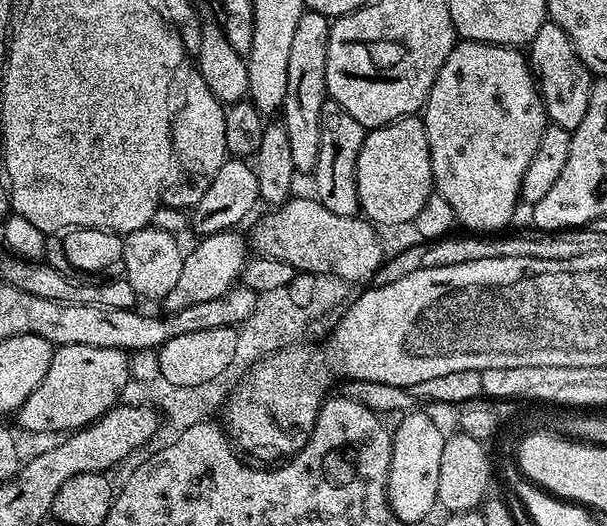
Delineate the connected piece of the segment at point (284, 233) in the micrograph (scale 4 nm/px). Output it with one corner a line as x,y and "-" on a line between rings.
293,196
255,225
250,243
259,256
286,262
297,272
331,274
343,281
360,283
365,277
373,278
384,260
379,230
370,227
366,233
365,227
357,216
333,214
316,198

